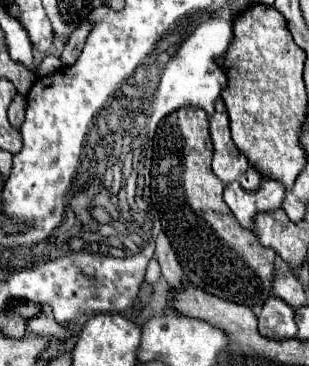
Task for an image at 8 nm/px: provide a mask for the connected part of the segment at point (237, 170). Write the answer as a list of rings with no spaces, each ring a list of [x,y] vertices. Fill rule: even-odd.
[[[221,98],[215,100],[215,112],[209,118],[209,130],[213,140],[213,172],[225,184],[237,180],[245,190],[255,190],[261,184],[261,174],[251,166],[243,152],[235,146],[229,132],[229,116]]]

